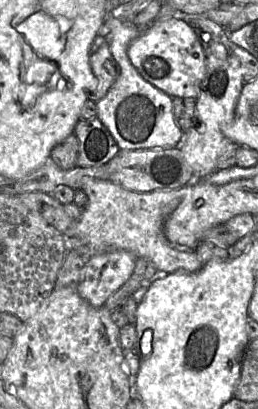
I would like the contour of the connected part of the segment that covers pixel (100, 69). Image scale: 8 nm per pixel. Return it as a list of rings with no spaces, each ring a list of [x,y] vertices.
[[[111,30],[104,44],[90,56],[91,69],[98,79],[98,86],[88,93],[87,98],[96,103],[108,93],[120,74],[120,67],[111,53],[113,37],[114,31]]]

